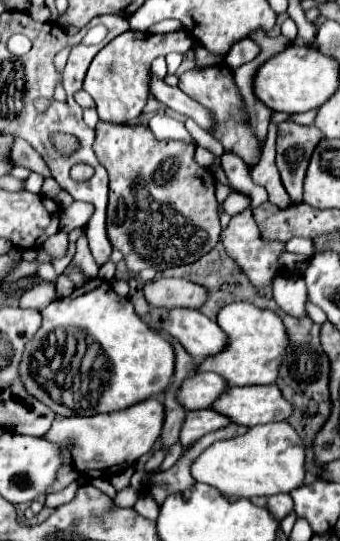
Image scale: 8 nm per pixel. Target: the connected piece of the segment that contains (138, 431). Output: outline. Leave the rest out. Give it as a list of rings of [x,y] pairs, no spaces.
[[[157,398],[143,400],[127,410],[97,414],[89,418],[73,416],[73,418],[57,418],[51,430],[45,434],[53,442],[73,442],[73,464],[77,470],[89,478],[109,478],[111,470],[127,468],[137,458],[153,448],[159,440],[159,432],[163,428],[163,402]]]

